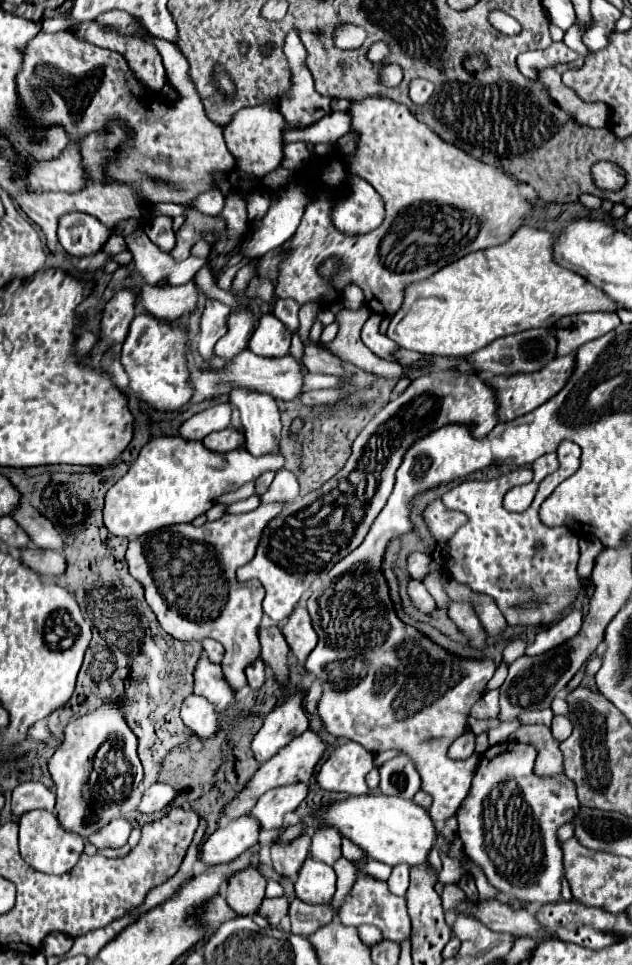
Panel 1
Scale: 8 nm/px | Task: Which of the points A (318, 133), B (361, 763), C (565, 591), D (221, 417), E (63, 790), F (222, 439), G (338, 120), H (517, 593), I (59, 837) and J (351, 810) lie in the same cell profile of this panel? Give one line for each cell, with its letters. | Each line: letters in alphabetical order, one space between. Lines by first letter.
A G
B
C H
D
E
F
I
J

